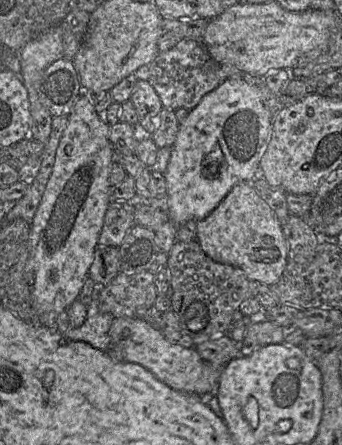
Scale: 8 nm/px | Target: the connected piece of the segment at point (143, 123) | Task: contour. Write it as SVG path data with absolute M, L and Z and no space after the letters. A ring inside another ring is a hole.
M138 79L134 85L130 101L135 107L140 127L147 134L153 134L158 127L159 114L163 105L150 82Z

